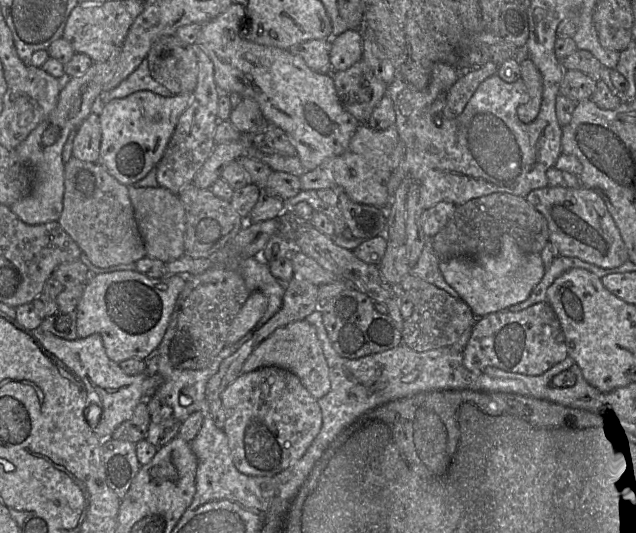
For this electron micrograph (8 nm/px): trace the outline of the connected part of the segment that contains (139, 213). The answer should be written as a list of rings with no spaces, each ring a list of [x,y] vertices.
[[[127,186],[138,230],[144,241],[145,255],[163,263],[183,256],[185,211],[177,195],[164,187]]]

